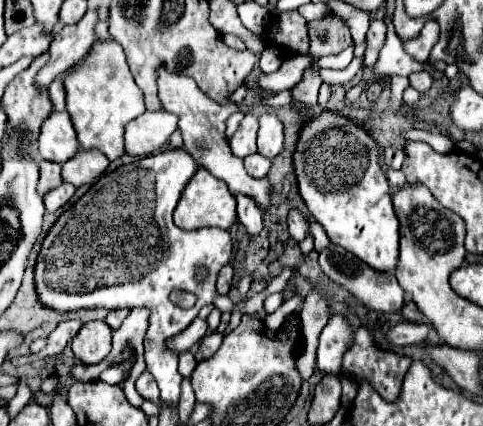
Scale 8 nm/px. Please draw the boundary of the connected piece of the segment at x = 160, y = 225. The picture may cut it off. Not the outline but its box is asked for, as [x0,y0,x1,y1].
[34,149,232,405]

